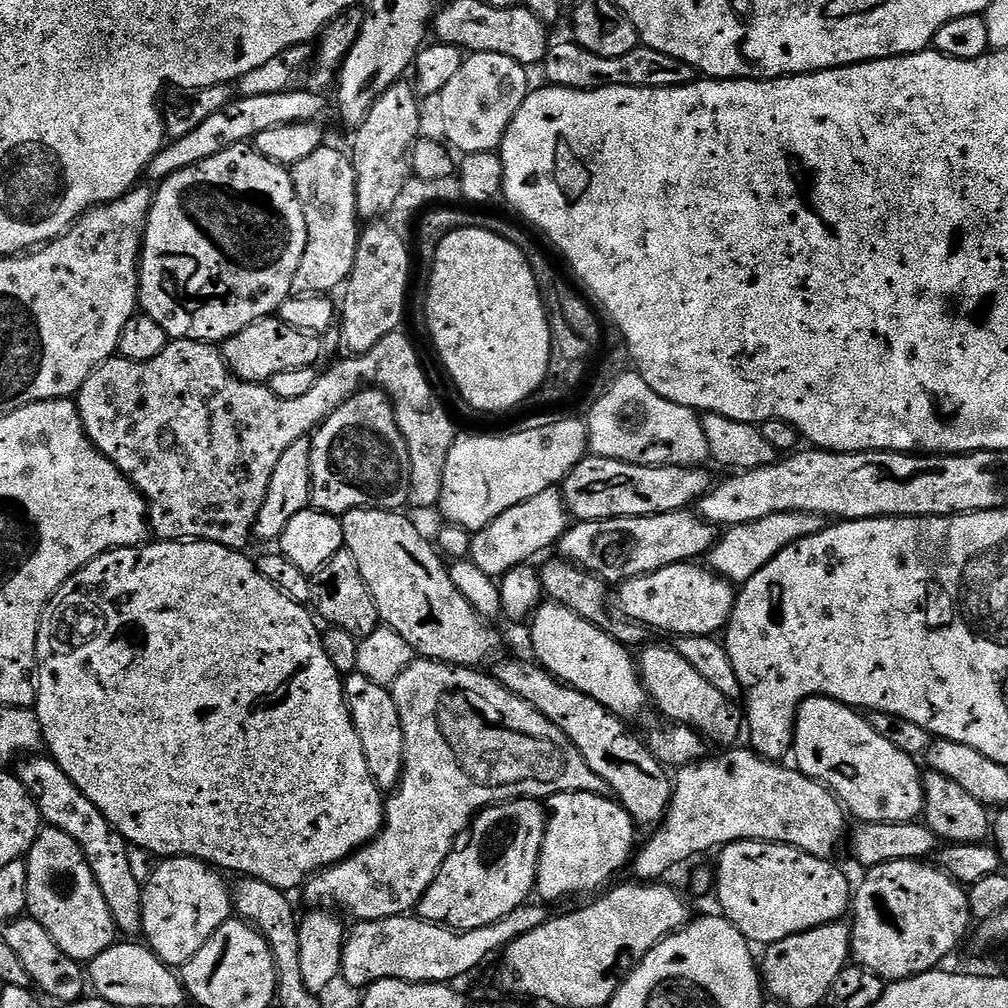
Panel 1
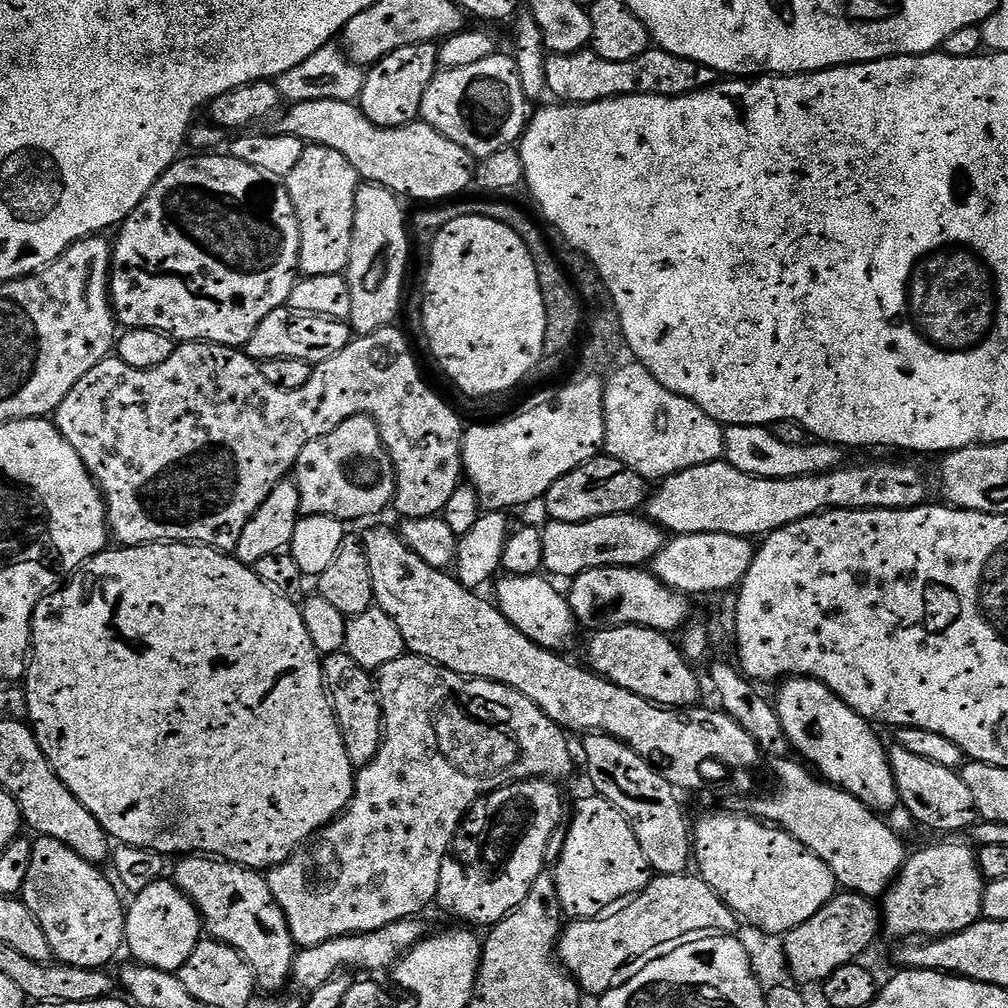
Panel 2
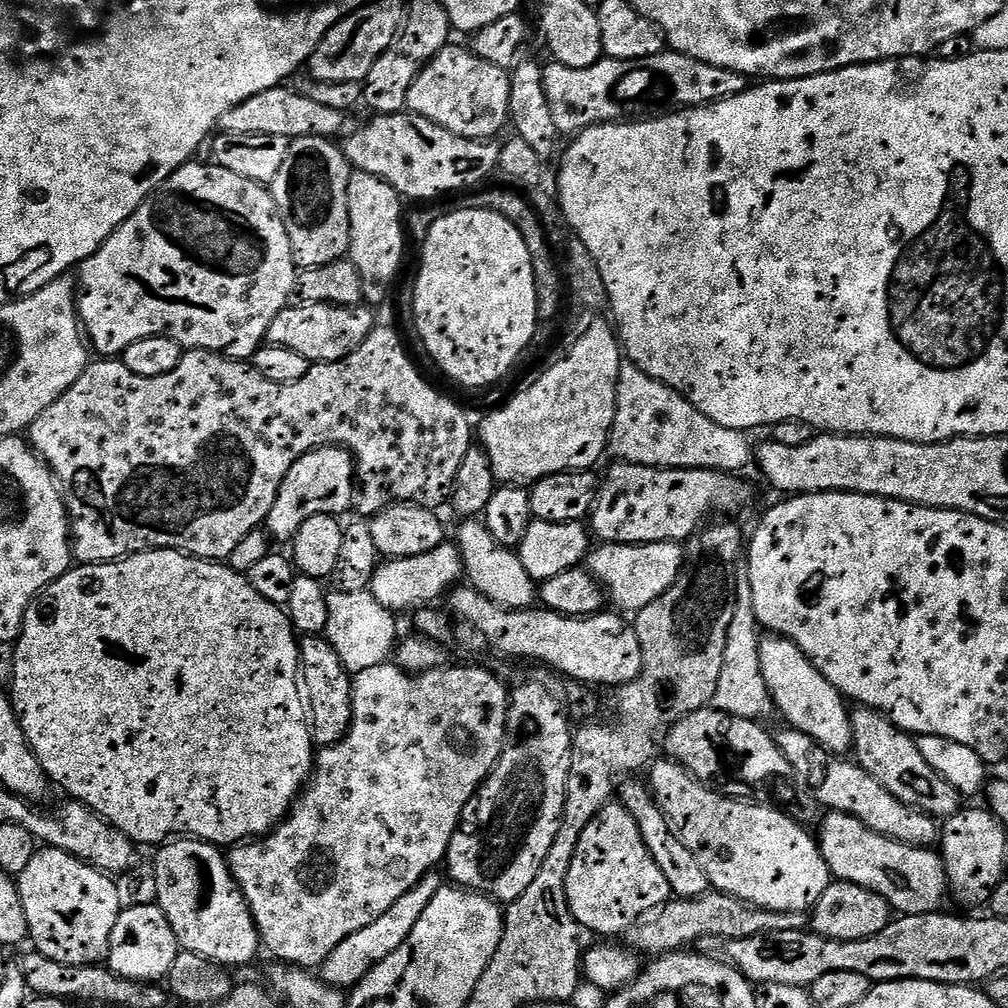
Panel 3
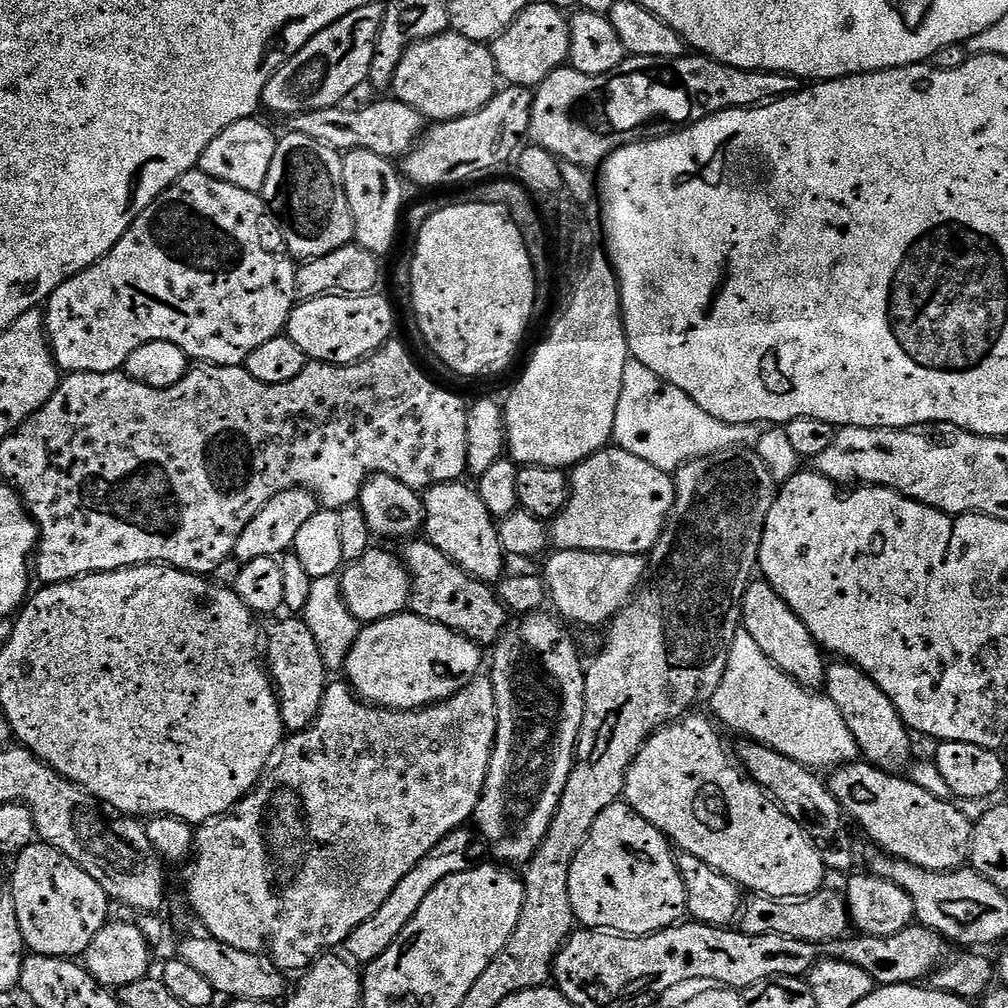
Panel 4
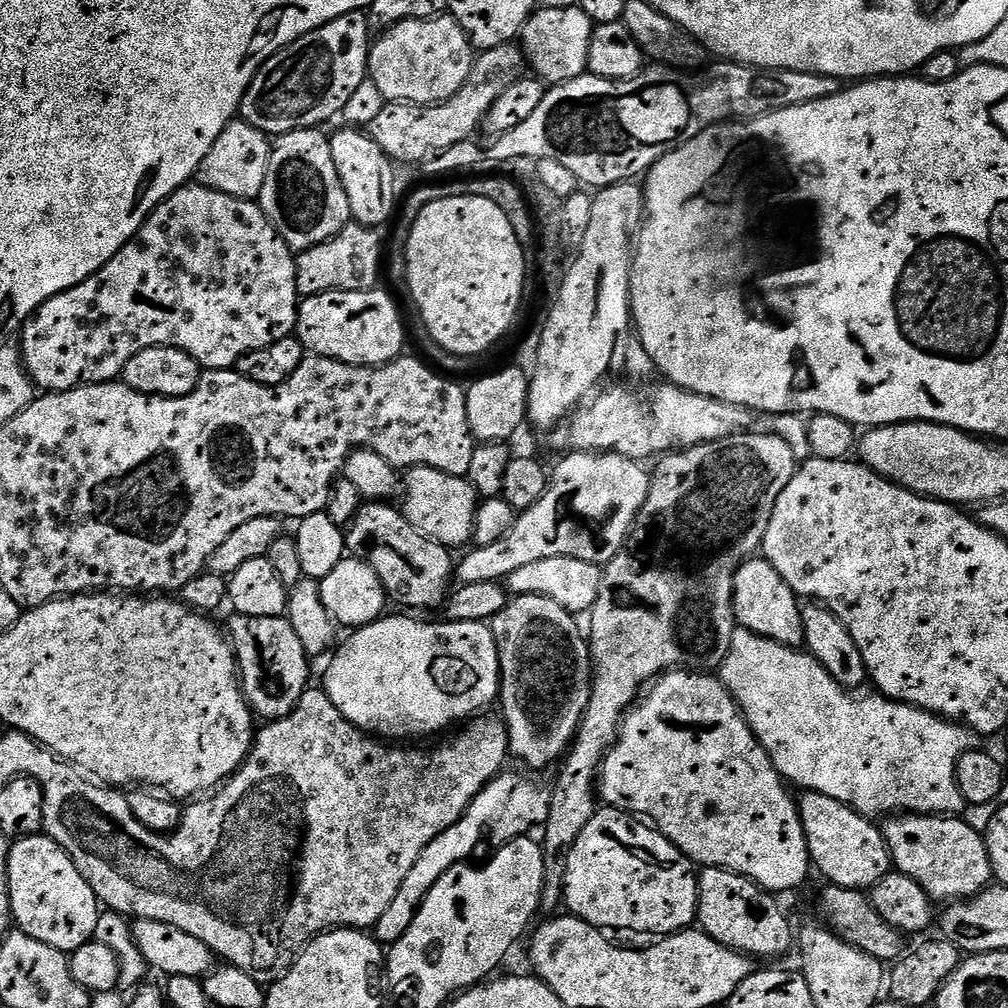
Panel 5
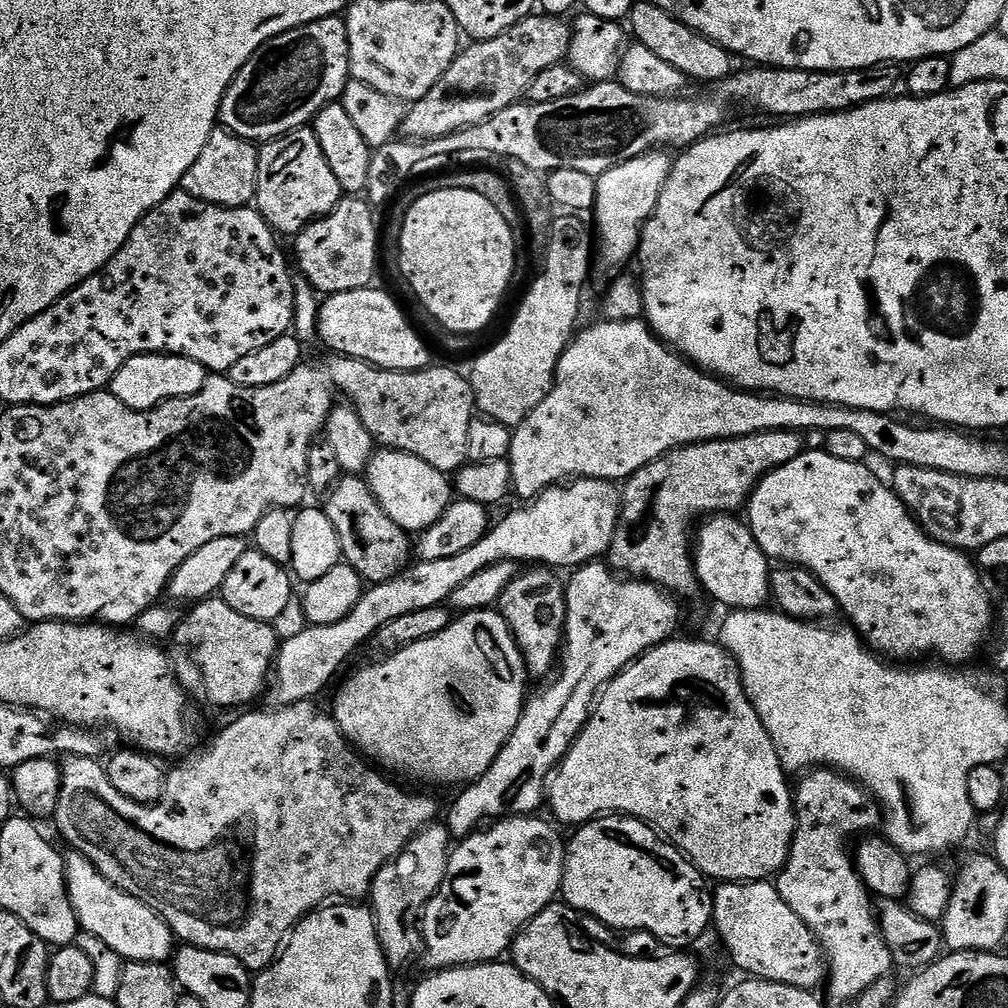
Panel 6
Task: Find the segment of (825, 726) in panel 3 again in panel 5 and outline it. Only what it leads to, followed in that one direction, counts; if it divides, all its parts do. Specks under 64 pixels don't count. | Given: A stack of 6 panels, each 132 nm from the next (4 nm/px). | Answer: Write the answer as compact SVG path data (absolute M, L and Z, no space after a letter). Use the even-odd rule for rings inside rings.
M753 558L745 562L734 578L734 614L739 627L750 630L762 638L770 638L787 648L799 649L804 642L802 604L795 592L786 586L782 574L774 570L769 560Z

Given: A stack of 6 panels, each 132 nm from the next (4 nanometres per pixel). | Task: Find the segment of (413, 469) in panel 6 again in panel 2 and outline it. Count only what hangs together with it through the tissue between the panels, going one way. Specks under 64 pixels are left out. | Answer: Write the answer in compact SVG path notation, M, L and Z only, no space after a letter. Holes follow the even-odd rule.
M543 575L535 576L508 576L496 588L494 603L507 620L526 638L530 638L538 646L548 648L557 654L563 653L564 648L572 644L576 636L578 625L576 615L570 610L567 595L556 593L551 579Z

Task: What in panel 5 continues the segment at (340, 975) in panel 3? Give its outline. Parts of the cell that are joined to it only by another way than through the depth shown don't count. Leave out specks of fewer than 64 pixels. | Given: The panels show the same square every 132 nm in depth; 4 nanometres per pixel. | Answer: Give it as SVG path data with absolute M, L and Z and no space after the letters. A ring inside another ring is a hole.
M505 770L476 795L474 802L464 812L464 816L454 826L450 826L422 854L418 857L418 862L414 862L414 867L410 869L410 874L402 882L402 887L398 889L398 895L394 897L394 902L390 902L390 907L386 909L386 914L378 918L374 935L376 941L382 946L391 946L410 930L422 902L426 898L428 891L436 885L438 878L446 874L455 864L463 864L476 852L476 847L483 842L487 836L492 836L493 845L499 846L508 844L511 840L517 840L520 836L527 836L533 830L539 829L548 821L550 806L552 805L551 791L540 784L535 784L532 780L527 780L524 776L519 776L516 772Z

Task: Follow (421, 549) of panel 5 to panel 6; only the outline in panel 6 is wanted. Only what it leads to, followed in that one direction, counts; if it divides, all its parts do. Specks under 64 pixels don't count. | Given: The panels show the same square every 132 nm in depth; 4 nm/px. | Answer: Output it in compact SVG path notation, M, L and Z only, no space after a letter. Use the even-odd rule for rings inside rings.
M356 474L341 475L331 492L326 511L342 542L343 563L349 564L369 585L393 580L413 563L413 537L404 532L402 526L398 526L398 522L394 522L394 518L390 518L390 514L376 501L367 479Z

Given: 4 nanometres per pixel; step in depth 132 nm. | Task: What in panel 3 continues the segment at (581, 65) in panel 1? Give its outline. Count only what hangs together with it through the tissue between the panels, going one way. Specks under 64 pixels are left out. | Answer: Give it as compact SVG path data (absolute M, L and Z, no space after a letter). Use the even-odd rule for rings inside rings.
M671 50L637 60L602 58L594 66L585 68L548 62L543 69L544 89L546 98L550 98L554 126L558 126L561 134L568 138L595 124L624 122L629 118L655 118L685 108L701 108L703 104L742 94L750 87L749 77L740 72L710 66L698 62L698 58Z

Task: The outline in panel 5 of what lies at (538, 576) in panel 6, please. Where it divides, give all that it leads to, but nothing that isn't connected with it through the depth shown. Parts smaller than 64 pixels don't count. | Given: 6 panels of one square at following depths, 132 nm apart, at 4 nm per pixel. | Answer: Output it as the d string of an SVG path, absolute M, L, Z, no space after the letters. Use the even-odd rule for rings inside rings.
M526 594L513 597L492 621L496 644L502 650L508 650L513 636L524 628L524 633L520 636L520 660L524 665L521 668L501 667L502 691L498 697L498 708L501 708L499 711L502 713L502 719L508 726L509 753L532 768L548 768L571 749L576 731L580 729L588 709L594 675L592 654L589 641L585 633L584 636L580 633L576 620L577 617L562 606L558 606L554 598Z

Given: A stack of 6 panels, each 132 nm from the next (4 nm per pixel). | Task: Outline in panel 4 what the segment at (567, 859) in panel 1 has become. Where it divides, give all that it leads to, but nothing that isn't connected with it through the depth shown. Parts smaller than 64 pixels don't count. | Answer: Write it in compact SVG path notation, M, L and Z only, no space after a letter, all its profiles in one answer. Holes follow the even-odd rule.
M628 803L606 806L606 810L594 818L594 826L590 826L590 834L582 850L578 850L574 866L570 866L570 906L577 925L622 936L648 936L681 923L688 910L686 886L682 886L676 852L668 837L646 822Z

